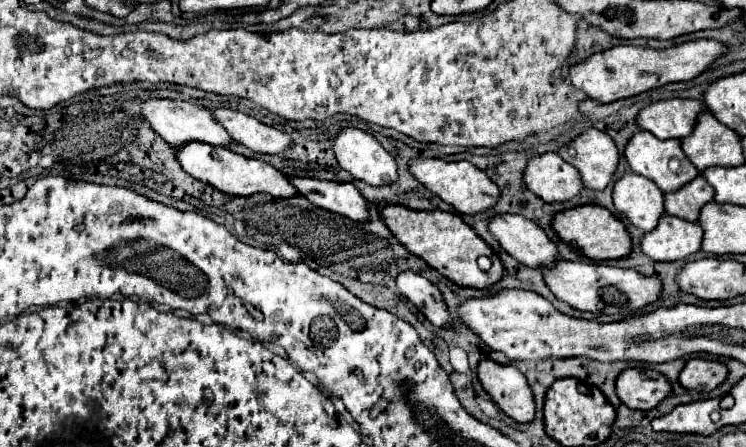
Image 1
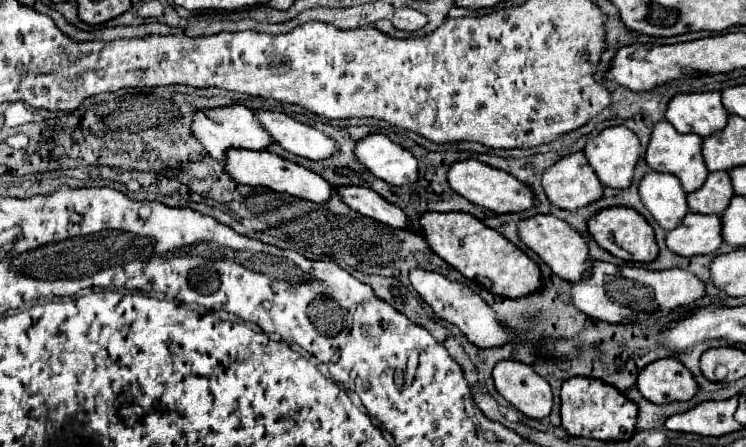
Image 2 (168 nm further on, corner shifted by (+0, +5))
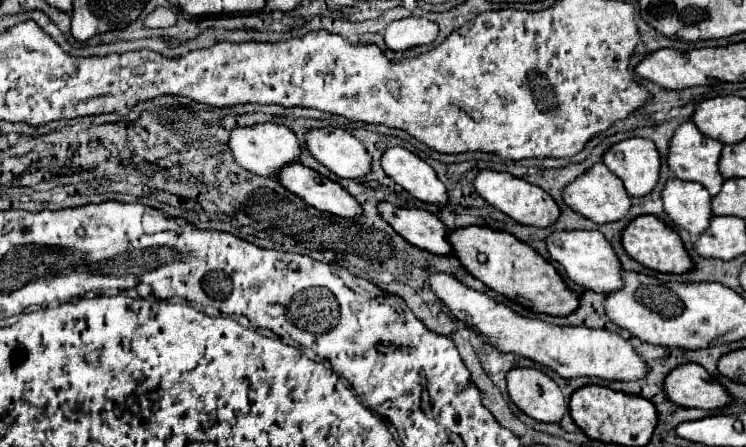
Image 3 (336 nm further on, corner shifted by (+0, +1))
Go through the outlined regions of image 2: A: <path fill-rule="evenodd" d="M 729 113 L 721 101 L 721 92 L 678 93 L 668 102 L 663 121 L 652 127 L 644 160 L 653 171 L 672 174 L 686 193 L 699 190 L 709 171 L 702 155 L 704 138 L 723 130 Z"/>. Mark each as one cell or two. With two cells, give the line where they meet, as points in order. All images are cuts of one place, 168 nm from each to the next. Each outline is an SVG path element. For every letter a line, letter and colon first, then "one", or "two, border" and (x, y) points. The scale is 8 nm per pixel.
A: two, border (663, 120), (667, 121), (679, 133), (693, 132), (702, 139)

